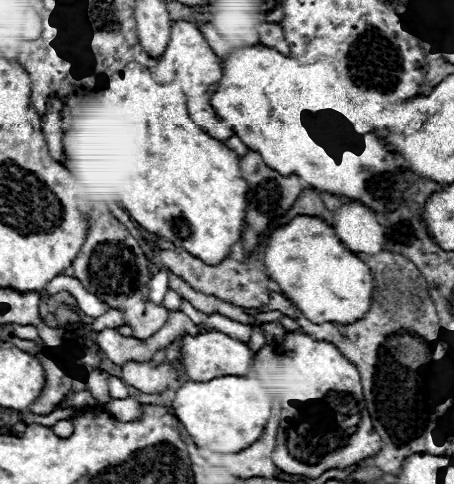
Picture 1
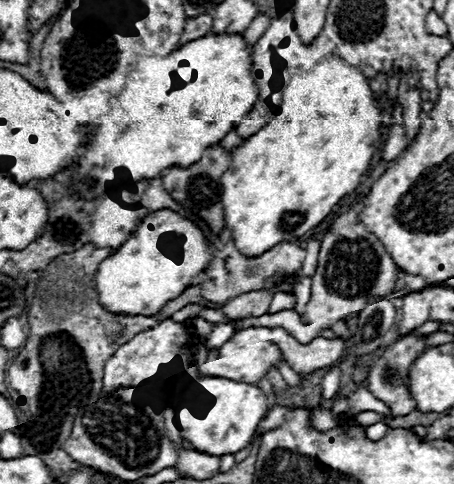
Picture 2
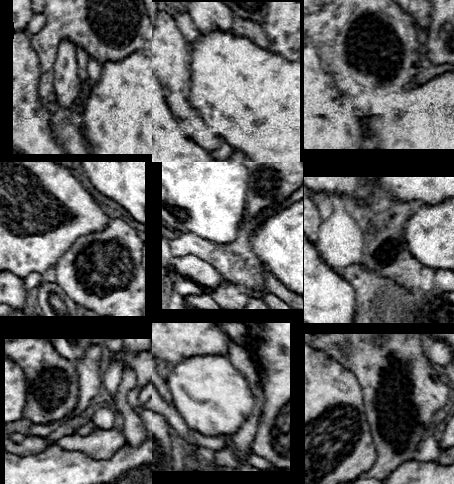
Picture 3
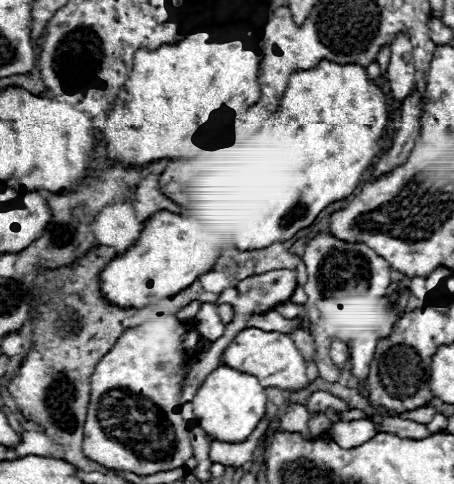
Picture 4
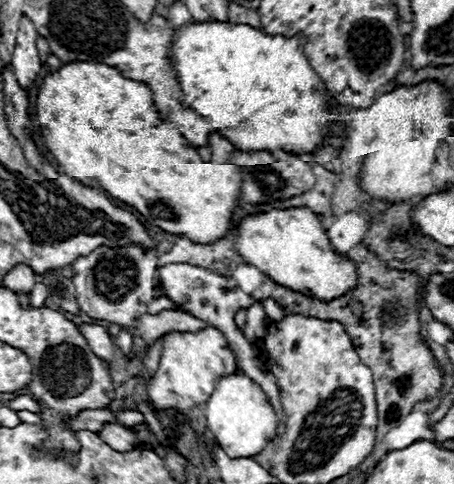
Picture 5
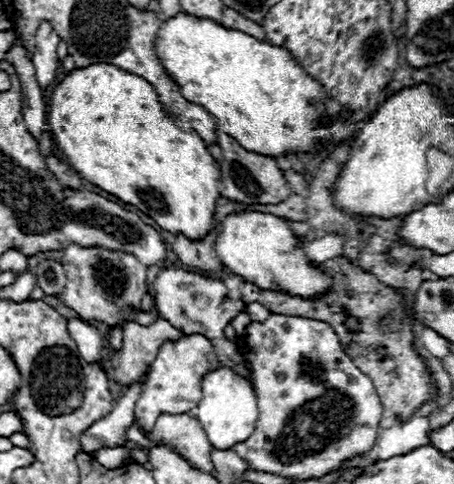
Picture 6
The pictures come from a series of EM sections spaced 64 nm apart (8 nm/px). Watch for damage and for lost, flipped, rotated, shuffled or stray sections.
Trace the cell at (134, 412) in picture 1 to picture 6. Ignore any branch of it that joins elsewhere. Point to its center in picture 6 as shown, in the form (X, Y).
(113, 458)

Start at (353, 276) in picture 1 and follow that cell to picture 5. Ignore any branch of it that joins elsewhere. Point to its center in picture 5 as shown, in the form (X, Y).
(290, 243)

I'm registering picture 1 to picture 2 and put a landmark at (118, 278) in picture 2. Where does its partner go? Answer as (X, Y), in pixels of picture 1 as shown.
(345, 282)

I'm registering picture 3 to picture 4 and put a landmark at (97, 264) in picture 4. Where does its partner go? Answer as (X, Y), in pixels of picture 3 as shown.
(350, 284)

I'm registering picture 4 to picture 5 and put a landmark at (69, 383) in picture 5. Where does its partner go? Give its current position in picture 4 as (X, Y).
(396, 385)

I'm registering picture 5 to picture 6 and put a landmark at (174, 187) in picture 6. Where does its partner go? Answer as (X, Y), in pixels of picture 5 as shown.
(179, 194)

